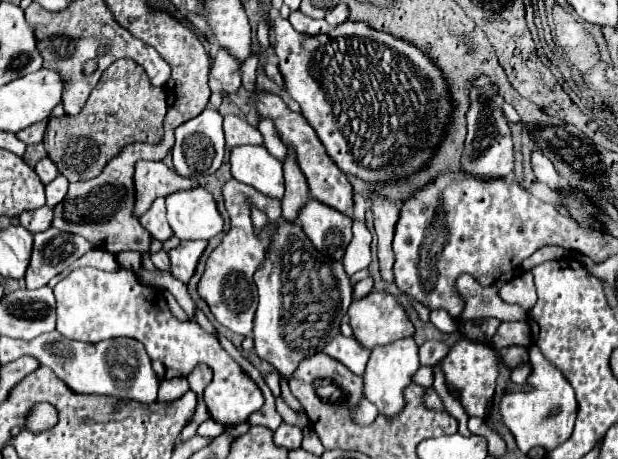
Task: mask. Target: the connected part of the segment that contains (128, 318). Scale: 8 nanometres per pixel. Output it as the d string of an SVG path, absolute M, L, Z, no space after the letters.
M78 268L54 286L54 296L58 312L56 330L66 338L82 342L100 342L116 336L136 338L146 346L152 366L160 378L188 376L196 364L208 364L214 370L214 378L206 388L206 404L210 416L222 426L248 420L248 416L264 404L260 388L226 354L220 342L204 332L198 322L176 320L170 314L162 292L142 286L132 272L122 268L116 272Z

